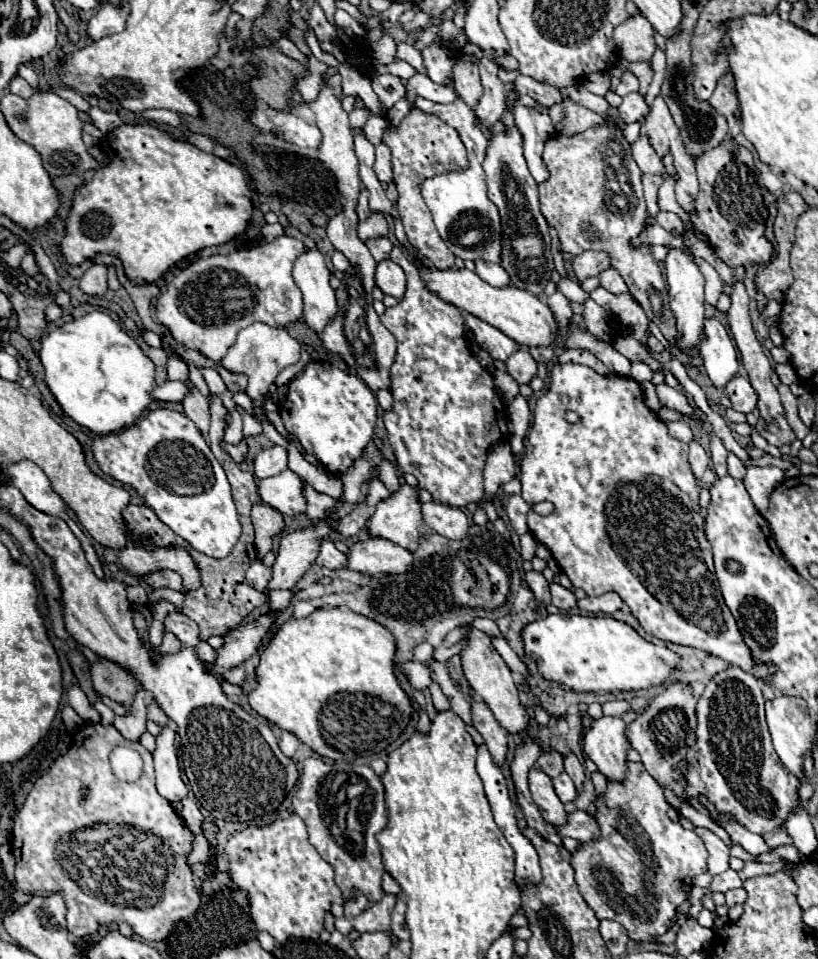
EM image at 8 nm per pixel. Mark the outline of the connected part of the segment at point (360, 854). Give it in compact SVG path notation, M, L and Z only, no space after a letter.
M306 758L298 792L292 798L292 808L304 820L304 824L308 828L310 844L334 868L336 884L342 890L344 898L352 898L354 894L360 892L360 894L366 894L370 902L380 900L384 894L384 890L380 886L384 866L382 866L382 856L380 856L380 846L376 842L376 834L386 828L386 806L384 806L384 786L382 786L380 778L376 776L376 772L370 766Z

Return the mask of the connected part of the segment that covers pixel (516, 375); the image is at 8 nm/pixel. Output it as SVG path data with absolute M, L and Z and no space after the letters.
M520 346L508 360L506 360L506 368L510 372L510 376L518 382L518 384L530 384L530 380L536 376L536 362L530 356L528 348Z

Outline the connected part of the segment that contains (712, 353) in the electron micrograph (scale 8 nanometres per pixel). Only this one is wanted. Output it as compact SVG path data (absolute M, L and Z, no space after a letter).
M706 318L704 326L704 340L700 346L704 368L710 376L710 380L724 388L726 382L736 374L738 370L738 358L736 348L726 332L726 328L716 318Z

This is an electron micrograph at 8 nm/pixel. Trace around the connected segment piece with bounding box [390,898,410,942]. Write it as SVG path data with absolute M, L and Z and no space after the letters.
M398 898L394 910L392 910L392 928L390 932L402 942L402 940L408 940L410 938L410 932L406 930L406 924L404 924L404 912L406 912L406 902Z

